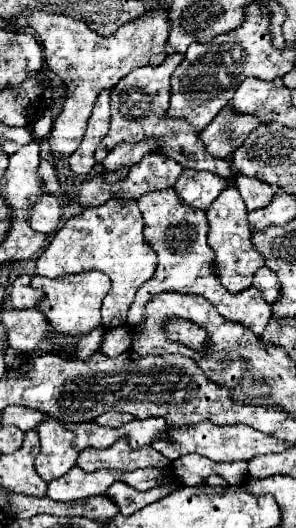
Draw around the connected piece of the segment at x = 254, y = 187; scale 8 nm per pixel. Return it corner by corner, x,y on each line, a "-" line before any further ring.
236,173
236,187
244,199
248,211
260,209
272,201
272,195
276,189
274,187
260,187
260,183
262,181
258,181
254,177
246,177
246,175

